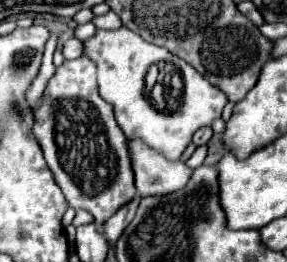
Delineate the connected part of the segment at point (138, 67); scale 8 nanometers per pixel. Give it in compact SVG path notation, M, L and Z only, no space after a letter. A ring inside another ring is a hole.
M119 27L119 29L113 29L113 31L97 29L97 33L93 37L89 37L89 39L83 41L83 53L97 63L99 95L107 103L113 105L115 119L117 119L121 131L127 137L139 137L139 139L147 141L147 145L151 145L153 149L157 149L159 153L163 153L171 161L175 161L175 159L181 157L181 153L191 143L191 137L193 137L193 133L199 127L211 125L213 119L221 117L221 111L223 111L223 107L227 103L225 93L221 89L217 89L215 85L211 85L187 61L179 59L177 55L169 53L163 47L157 47L157 45L145 41L143 37L139 37L137 33L133 33L127 27ZM151 65L157 67L159 75L157 75L157 81L153 85L147 85L145 77L147 77Z

